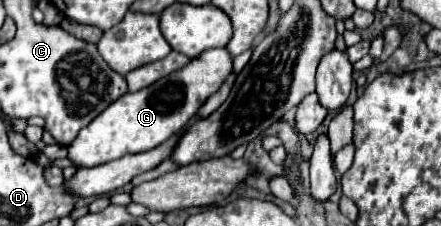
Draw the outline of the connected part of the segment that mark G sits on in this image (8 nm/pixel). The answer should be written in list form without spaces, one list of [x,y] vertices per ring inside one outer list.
[[[225,48],[205,50],[199,58],[193,58],[185,70],[169,74],[139,92],[127,92],[107,106],[107,110],[87,124],[67,146],[67,158],[75,166],[99,166],[127,154],[139,154],[161,146],[187,126],[187,122],[195,116],[195,110],[199,110],[199,106],[223,86],[231,72],[233,58]]]

